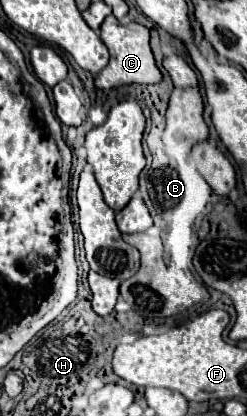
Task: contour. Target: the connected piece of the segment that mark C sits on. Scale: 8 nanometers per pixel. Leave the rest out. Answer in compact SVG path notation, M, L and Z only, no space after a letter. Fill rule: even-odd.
M107 16L101 24L101 40L111 52L109 64L95 76L97 88L115 88L123 84L157 84L161 82L161 72L155 66L153 52L149 48L149 30L143 24L131 22L121 24L115 16Z

